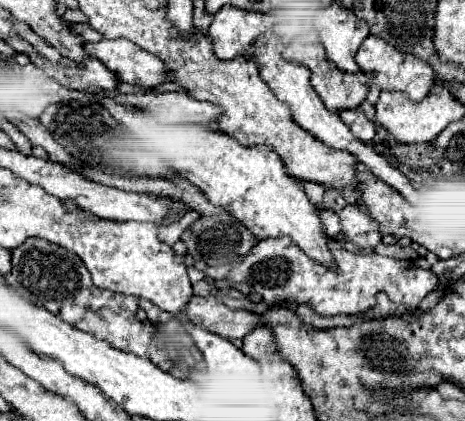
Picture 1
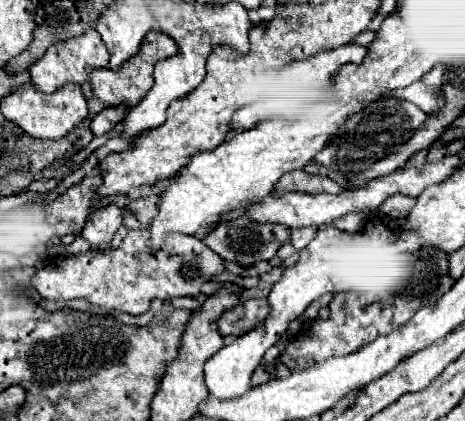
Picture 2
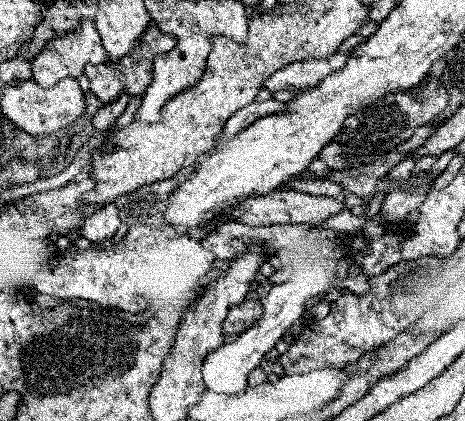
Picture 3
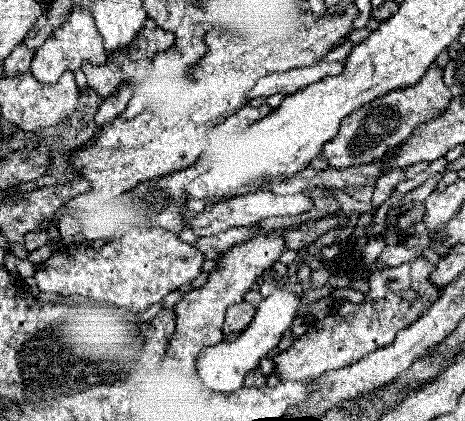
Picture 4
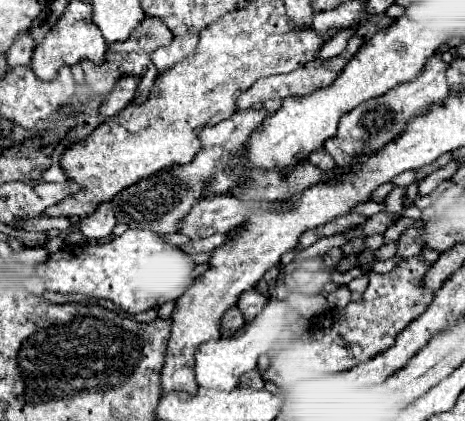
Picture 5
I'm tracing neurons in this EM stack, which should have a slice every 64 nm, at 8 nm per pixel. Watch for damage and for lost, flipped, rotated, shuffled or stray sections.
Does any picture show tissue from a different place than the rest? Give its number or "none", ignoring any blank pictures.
none

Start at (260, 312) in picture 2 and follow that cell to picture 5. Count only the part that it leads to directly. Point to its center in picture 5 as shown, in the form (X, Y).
(234, 320)

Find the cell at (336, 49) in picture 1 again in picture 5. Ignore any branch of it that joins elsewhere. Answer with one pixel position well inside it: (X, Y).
(117, 3)

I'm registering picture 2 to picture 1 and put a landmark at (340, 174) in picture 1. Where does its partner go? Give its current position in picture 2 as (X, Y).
(124, 174)

